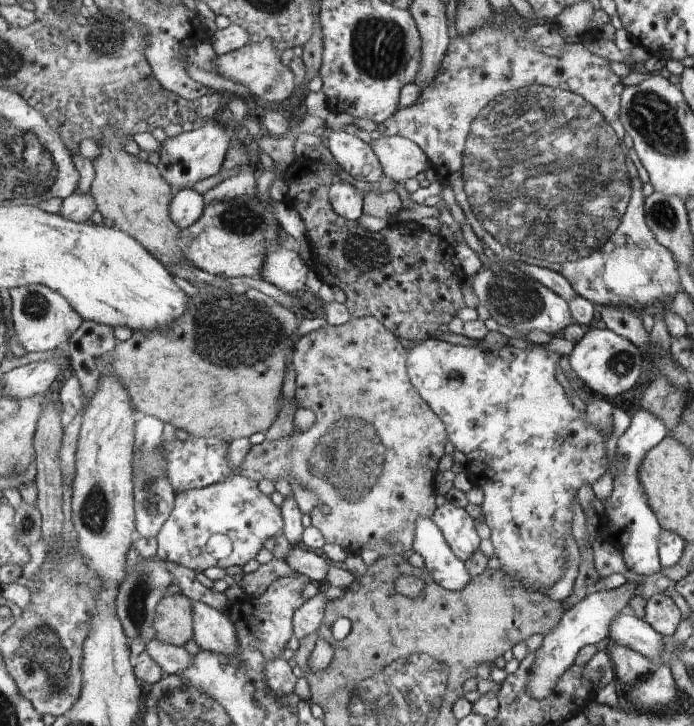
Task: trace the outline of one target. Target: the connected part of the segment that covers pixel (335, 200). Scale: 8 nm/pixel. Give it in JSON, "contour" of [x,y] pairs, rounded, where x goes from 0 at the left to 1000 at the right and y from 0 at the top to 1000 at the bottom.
{"contour":[[[483,251],[474,264],[480,288],[496,300],[506,304],[517,304],[523,298],[524,270],[512,256],[499,251]]]}

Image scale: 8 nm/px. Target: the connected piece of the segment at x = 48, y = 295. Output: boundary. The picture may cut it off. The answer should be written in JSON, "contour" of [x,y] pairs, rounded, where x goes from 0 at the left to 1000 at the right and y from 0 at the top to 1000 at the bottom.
{"contour":[[[48,391],[23,395],[13,402],[19,416],[20,472],[27,474],[36,486],[65,485],[82,477],[95,477],[99,466],[104,466],[122,444],[88,402],[73,399],[68,394]]]}

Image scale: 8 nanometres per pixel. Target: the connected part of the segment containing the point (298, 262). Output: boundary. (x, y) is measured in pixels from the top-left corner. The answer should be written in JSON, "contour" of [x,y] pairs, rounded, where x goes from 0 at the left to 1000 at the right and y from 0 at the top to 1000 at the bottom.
{"contour":[[[399,339],[382,353],[379,384],[422,406],[434,399],[441,401],[447,371],[447,361],[432,350],[414,344],[414,339]]]}

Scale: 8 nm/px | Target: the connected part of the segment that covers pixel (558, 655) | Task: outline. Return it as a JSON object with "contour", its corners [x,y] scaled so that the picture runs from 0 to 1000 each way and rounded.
{"contour":[[[902,802],[892,810],[850,817],[834,832],[829,832],[821,840],[813,843],[813,851],[794,873],[784,876],[784,883],[772,895],[774,909],[768,917],[768,928],[762,937],[762,953],[768,961],[781,964],[797,956],[805,934],[814,928],[823,917],[829,916],[829,906],[840,890],[849,887],[869,890],[878,883],[878,868],[883,854],[898,844],[909,844],[906,826],[915,821],[925,821],[925,806]]]}

